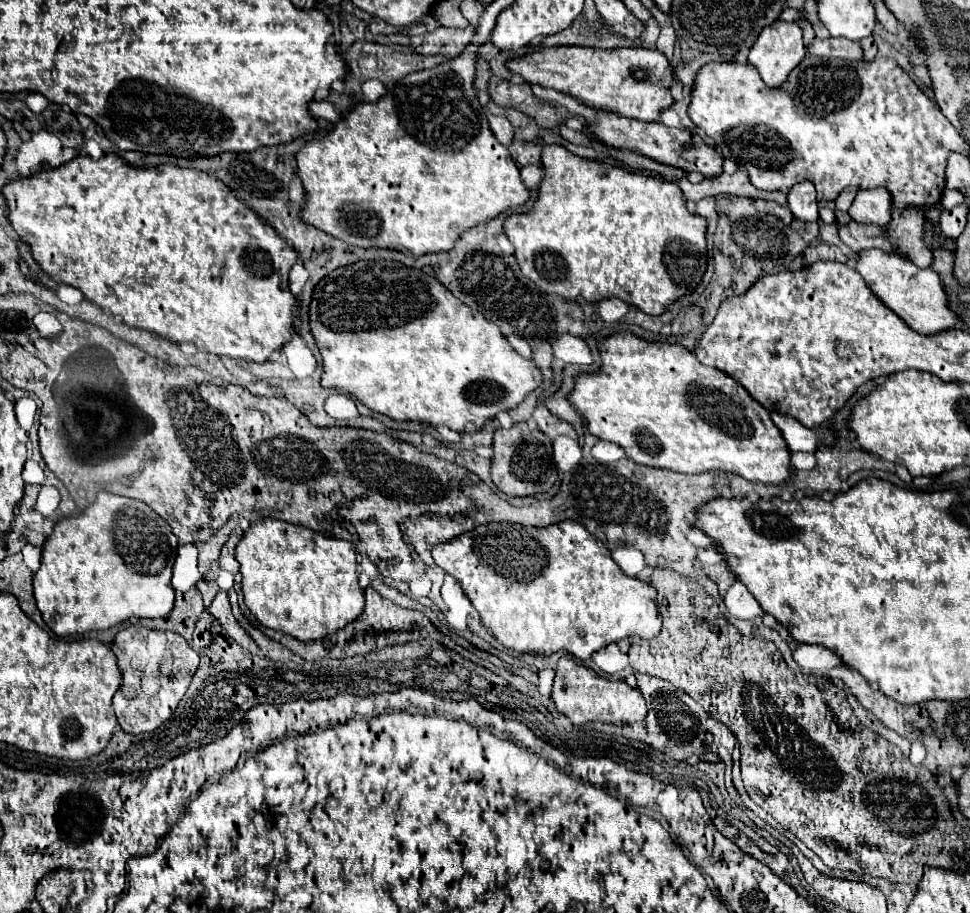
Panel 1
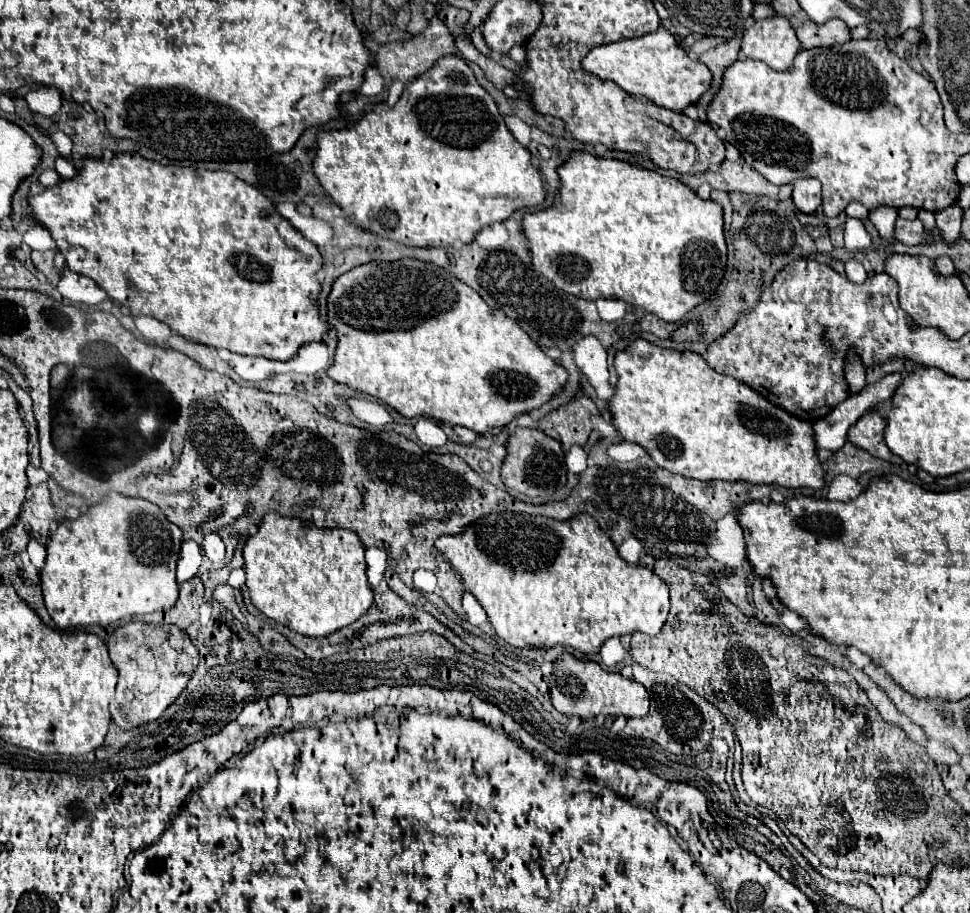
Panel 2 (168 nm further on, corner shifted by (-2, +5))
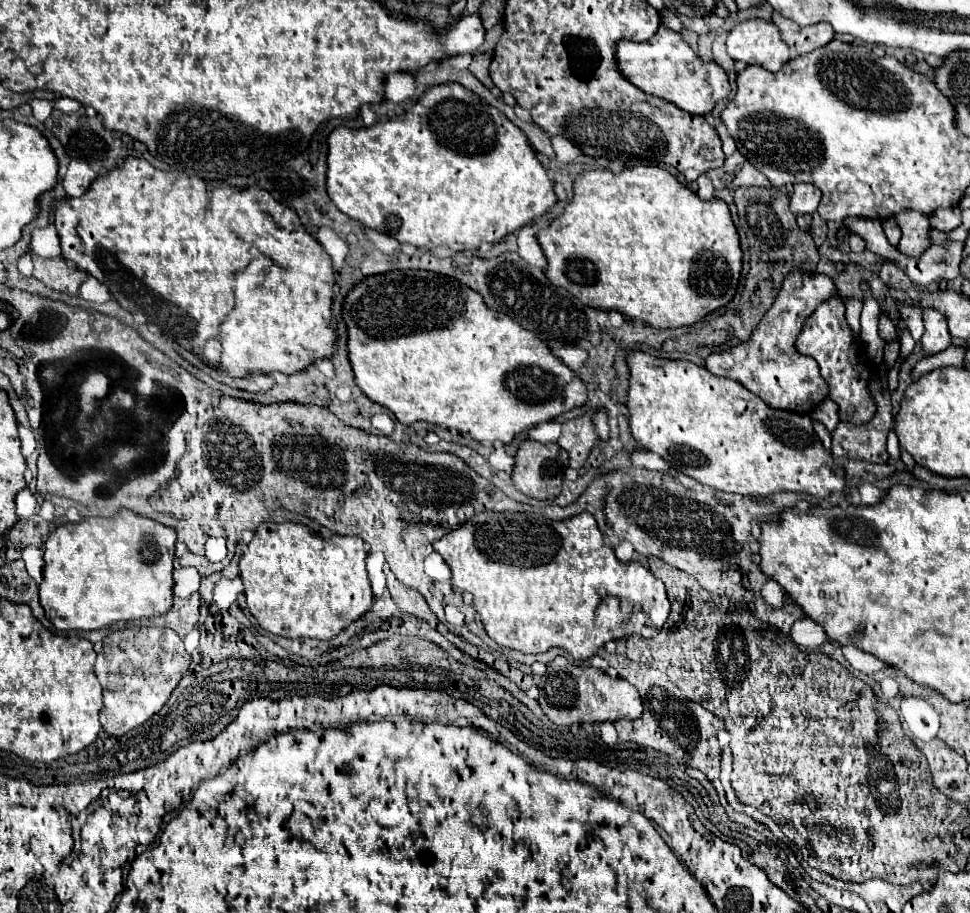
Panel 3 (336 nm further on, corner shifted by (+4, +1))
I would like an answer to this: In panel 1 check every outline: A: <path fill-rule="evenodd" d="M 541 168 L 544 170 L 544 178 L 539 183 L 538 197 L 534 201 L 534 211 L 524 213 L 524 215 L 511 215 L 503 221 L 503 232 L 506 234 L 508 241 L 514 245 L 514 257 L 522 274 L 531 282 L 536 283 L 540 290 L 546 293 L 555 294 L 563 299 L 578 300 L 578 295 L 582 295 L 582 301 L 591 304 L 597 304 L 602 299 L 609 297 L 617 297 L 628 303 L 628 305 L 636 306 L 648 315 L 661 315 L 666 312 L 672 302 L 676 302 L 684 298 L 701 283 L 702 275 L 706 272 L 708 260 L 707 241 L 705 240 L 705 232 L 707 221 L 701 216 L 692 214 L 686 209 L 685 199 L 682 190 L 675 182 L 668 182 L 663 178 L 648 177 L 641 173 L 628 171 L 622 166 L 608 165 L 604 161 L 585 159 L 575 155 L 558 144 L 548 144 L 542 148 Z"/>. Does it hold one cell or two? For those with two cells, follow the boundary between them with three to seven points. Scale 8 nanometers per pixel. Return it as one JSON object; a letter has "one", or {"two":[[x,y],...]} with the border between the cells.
{"A":"one"}

